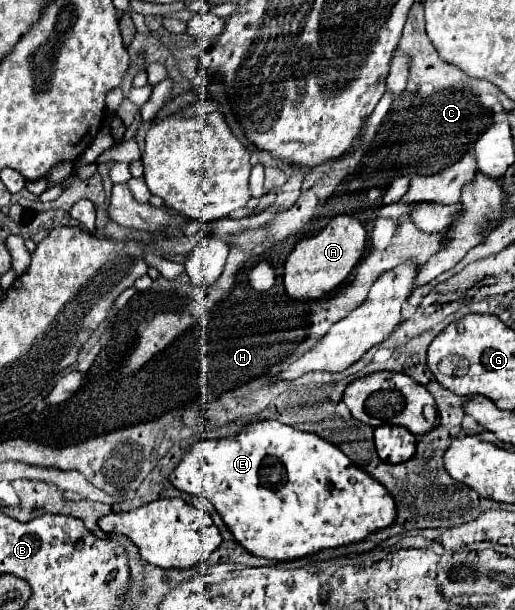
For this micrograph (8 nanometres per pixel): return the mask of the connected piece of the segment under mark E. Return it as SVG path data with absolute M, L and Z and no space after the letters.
M276 420L246 424L236 438L198 442L184 454L178 468L170 474L170 482L182 492L208 498L234 538L250 554L282 562L298 560L324 548L362 542L370 534L394 524L396 516L394 498L386 492L384 484L362 472L340 448L316 434L296 430Z

